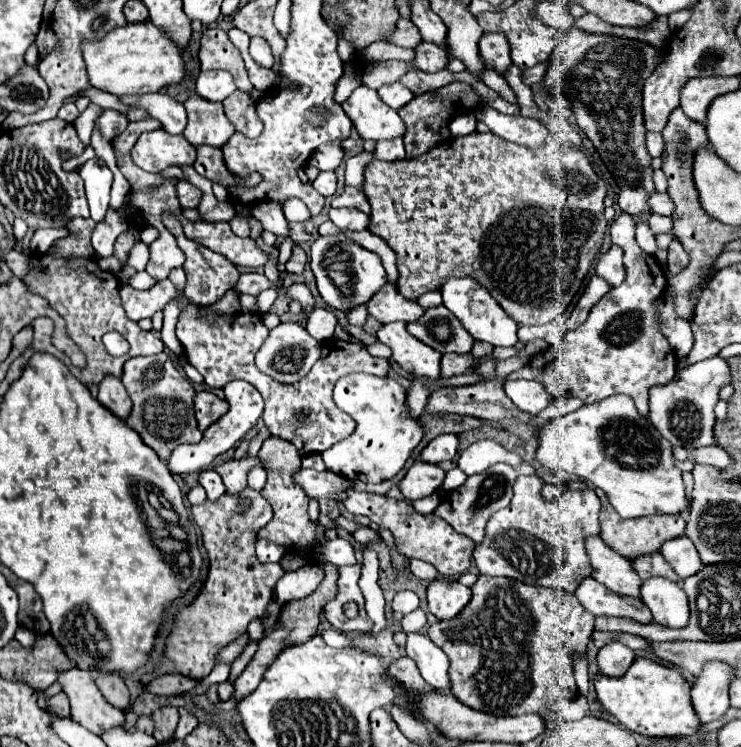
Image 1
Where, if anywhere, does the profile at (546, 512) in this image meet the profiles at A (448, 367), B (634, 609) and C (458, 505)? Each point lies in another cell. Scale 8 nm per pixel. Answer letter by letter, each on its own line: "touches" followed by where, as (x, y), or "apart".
A: apart
B: touches (580, 583)
C: touches (495, 512)

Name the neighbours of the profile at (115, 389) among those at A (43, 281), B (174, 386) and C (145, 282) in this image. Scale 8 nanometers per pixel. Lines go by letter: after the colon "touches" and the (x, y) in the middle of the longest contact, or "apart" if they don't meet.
A: touches (107, 376)
B: touches (129, 397)
C: apart

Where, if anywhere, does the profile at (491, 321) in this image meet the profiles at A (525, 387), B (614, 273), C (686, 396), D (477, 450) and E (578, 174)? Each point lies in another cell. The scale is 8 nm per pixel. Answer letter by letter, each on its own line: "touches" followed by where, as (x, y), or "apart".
A: apart
B: apart
C: apart
D: apart
E: touches (485, 291)

